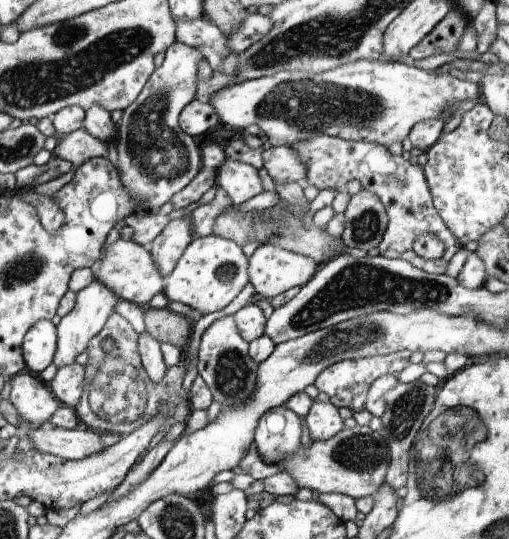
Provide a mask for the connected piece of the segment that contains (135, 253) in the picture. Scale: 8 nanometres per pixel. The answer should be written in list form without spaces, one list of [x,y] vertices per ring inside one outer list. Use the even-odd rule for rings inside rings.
[[[121,238],[106,248],[102,259],[98,260],[98,277],[107,288],[120,300],[134,302],[141,306],[150,303],[157,294],[165,291],[165,278],[158,269],[157,262],[152,254],[136,242],[122,240]]]

